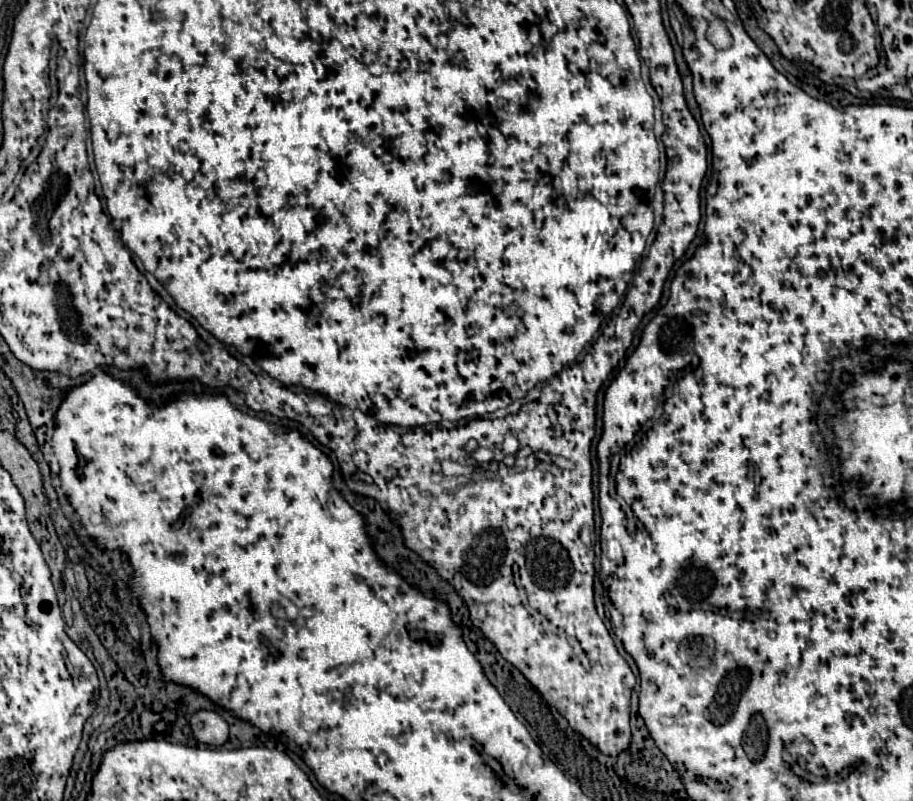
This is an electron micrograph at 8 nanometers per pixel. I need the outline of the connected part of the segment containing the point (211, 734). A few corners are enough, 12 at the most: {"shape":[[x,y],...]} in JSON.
{"shape":[[216,711],[190,719],[198,741],[224,745],[228,723]]}

